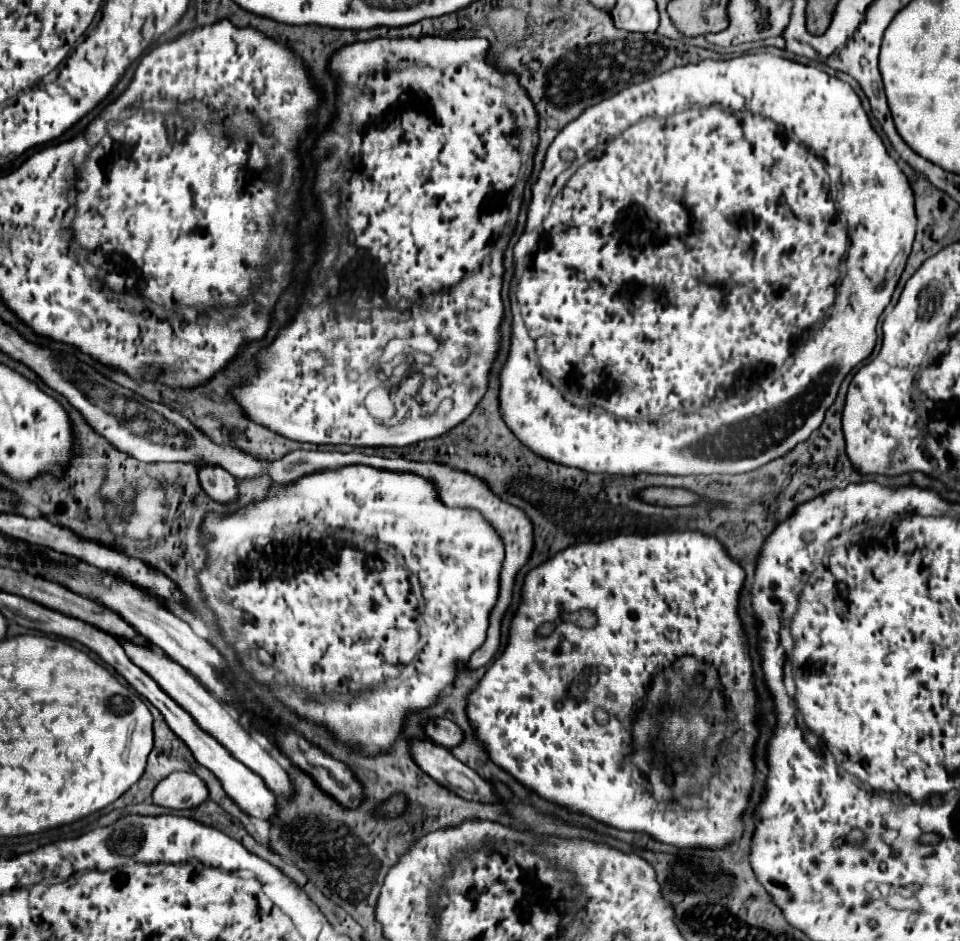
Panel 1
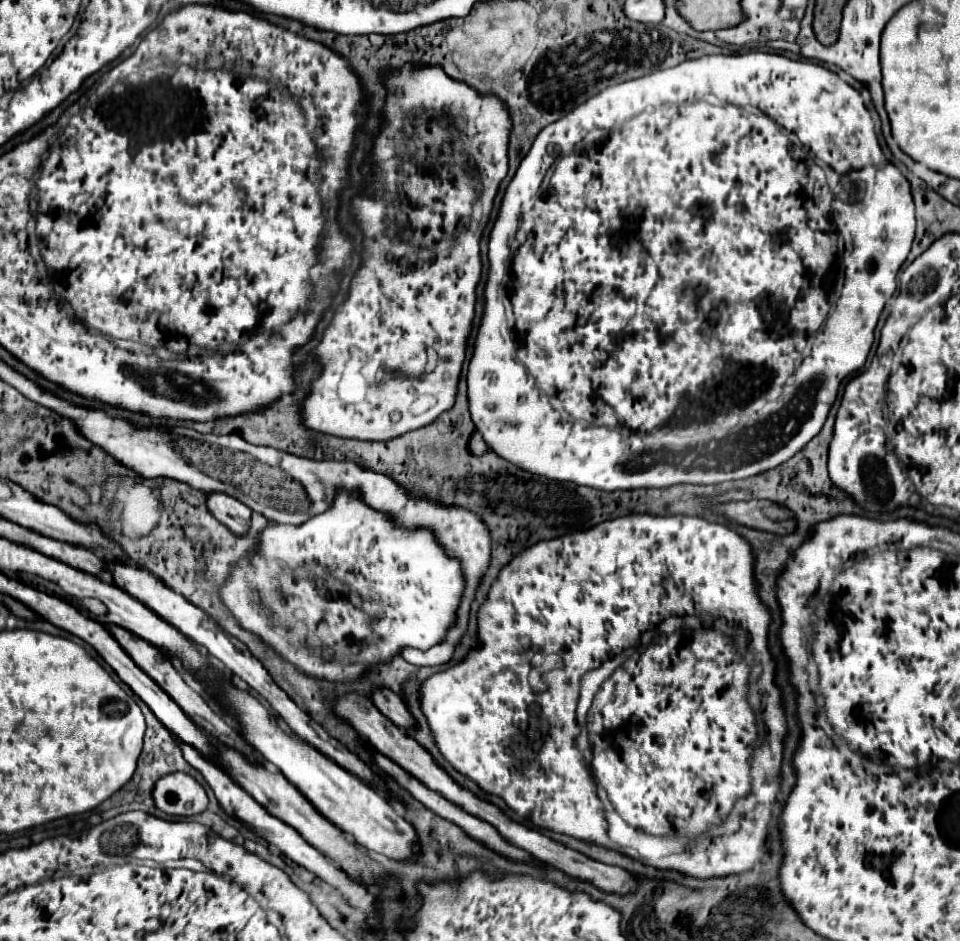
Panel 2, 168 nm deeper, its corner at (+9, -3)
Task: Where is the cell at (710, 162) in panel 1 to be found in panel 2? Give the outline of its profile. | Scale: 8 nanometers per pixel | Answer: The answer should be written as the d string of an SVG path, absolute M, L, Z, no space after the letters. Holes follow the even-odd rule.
M752 51L746 55L710 55L710 57L684 61L672 69L660 69L652 75L646 75L634 81L626 81L626 83L608 87L606 91L594 95L594 99L588 99L586 103L582 103L582 107L576 107L574 111L558 119L558 123L550 123L550 127L544 127L538 139L534 141L530 153L522 159L514 179L508 185L500 215L490 233L490 243L488 243L490 275L488 275L488 283L484 291L486 315L476 335L474 357L470 359L468 377L466 377L470 413L472 413L476 431L482 433L484 441L500 457L508 459L510 463L514 463L520 469L526 469L538 475L546 475L548 479L554 479L554 481L572 481L572 483L588 485L588 487L602 489L602 491L640 489L640 487L650 489L650 487L668 487L674 483L710 485L710 483L746 479L746 477L764 473L768 469L774 469L782 465L784 461L788 461L792 455L796 455L812 437L820 433L828 417L828 411L836 399L842 379L864 367L872 341L874 341L874 327L878 323L878 317L886 301L892 297L896 289L896 273L910 253L910 247L914 241L914 223L916 221L914 221L914 203L910 195L910 183L906 181L901 171L884 157L878 145L876 133L874 133L874 121L868 109L864 107L860 93L852 89L846 81L842 81L836 73L832 73L830 69L818 63L792 61L784 55L760 53L760 51ZM694 99L702 99L702 101L694 101ZM712 103L718 103L718 105L712 105ZM720 103L734 103L734 105L720 105ZM767 115L770 115L770 118ZM766 120L768 125L766 125ZM769 121L772 121L771 125ZM776 123L780 127L786 127L786 131L790 131L792 135L776 133L778 131ZM794 135L798 135L800 143L792 139ZM810 151L818 159L828 163L840 175L840 178L844 175L844 180L862 181L864 193L854 203L840 200L838 195L843 185L840 179L838 186L830 188L833 194L832 200L830 189L826 185L824 171L816 165L814 155ZM554 163L556 163L554 175L550 177L548 187L542 189L542 181ZM830 203L832 217L836 218L833 221L838 226L837 229L830 219ZM516 223L520 227L518 227L516 241L512 245L514 251L512 251L510 249L510 241L514 239L512 225ZM838 231L844 242L840 258L844 265L845 281L837 306L828 315L832 303L836 301ZM849 235L852 235L852 249L849 244L851 241ZM510 259L512 263L508 271ZM830 273L832 273L832 283L830 283ZM502 285L506 289L504 303L500 297ZM504 309L508 315L508 327L512 329L512 333L518 339L518 361L514 353L514 341L506 341L502 337L502 325L506 327ZM816 329L819 329L818 333ZM744 373L748 375L748 379L764 379L764 381L750 383L750 391L748 391ZM702 379L708 379L708 381L702 383ZM730 381L732 383L738 381L734 393L732 393ZM776 383L780 385L780 395L770 393ZM722 387L726 387L724 393L720 393ZM682 395L693 397L682 399ZM554 399L560 401L564 411L558 411L554 407L552 403ZM678 399L682 399L680 407L678 407Z

